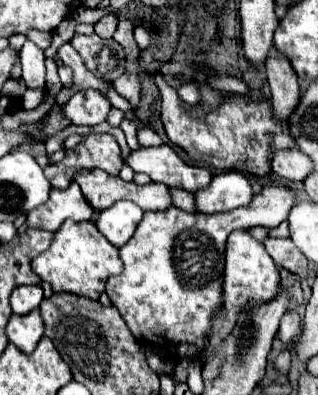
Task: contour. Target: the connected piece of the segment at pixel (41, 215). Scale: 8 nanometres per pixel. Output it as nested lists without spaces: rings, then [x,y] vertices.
[[[71,183],[65,191],[51,189],[49,199],[27,213],[27,225],[33,229],[57,231],[67,219],[89,221],[91,215],[91,205],[85,201],[81,189],[77,189],[77,183]]]

